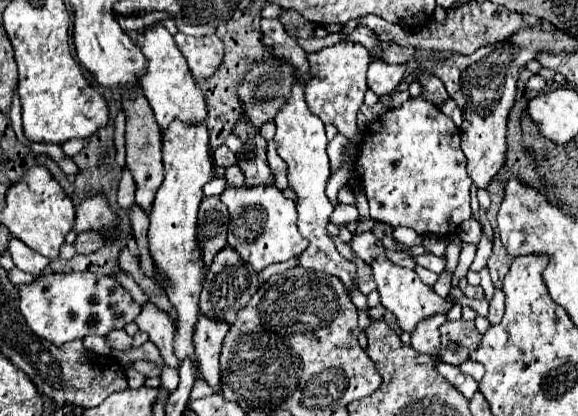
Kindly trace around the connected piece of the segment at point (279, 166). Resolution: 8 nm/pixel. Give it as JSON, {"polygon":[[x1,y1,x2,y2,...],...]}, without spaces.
{"polygon":[[273,140,269,142,267,152,269,152,269,166,271,166,271,172,273,172,273,176,275,176,275,186,283,192,283,196,295,200,295,192,287,186,287,166,285,166,285,162,277,156]]}

